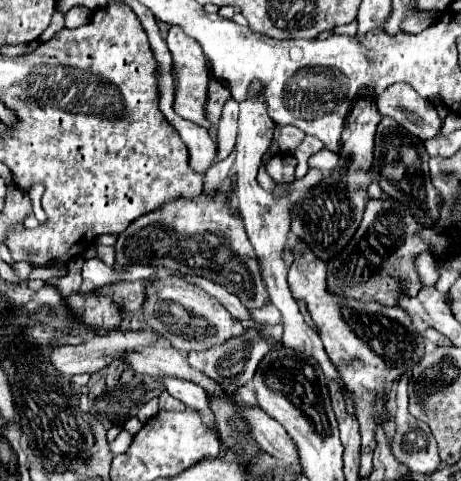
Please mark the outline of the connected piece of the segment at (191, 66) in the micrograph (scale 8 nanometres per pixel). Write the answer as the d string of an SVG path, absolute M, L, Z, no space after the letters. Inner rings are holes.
M177 26L169 28L169 34L165 38L167 48L173 58L173 76L175 76L175 100L173 100L173 110L195 124L209 126L205 120L205 102L207 102L207 84L209 84L209 70L207 70L207 58L193 38L187 38Z

